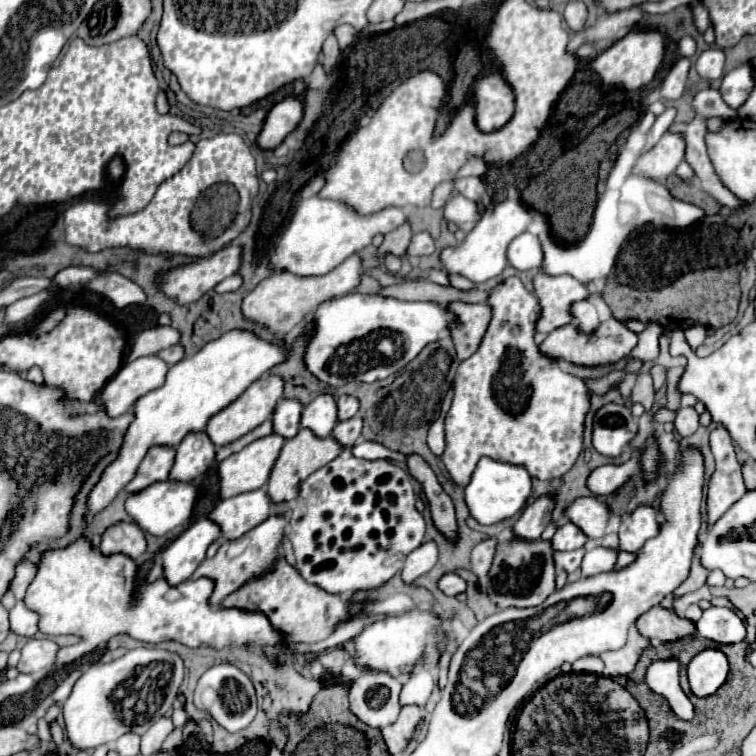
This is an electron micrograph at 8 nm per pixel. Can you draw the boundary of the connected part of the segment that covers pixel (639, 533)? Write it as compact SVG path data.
M640 506L632 512L622 514L622 524L618 530L620 550L638 552L642 548L642 544L656 534L654 530L658 530L654 508Z

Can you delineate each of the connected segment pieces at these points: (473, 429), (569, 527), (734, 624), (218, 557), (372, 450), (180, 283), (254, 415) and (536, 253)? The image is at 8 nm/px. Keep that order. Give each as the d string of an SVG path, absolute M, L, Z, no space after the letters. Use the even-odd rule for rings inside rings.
M508 278L504 284L500 284L496 290L492 290L490 294L490 306L492 306L492 320L490 320L490 326L482 338L482 344L480 348L476 350L474 356L470 356L468 360L462 360L458 370L456 370L456 376L454 376L454 398L452 398L452 404L450 404L450 410L446 412L446 418L444 418L444 432L446 432L446 448L440 456L440 460L444 462L448 474L452 476L452 480L458 484L458 486L466 486L470 482L470 476L478 464L478 460L482 456L488 456L488 458L494 458L494 460L500 460L500 462L510 462L510 464L522 464L528 468L528 472L538 478L538 480L550 480L550 478L558 478L562 474L566 474L572 464L576 462L580 450L582 450L582 438L584 438L584 420L586 420L586 414L590 410L590 390L588 386L584 384L584 380L564 372L560 368L560 360L558 358L550 358L546 354L540 352L538 344L534 342L534 334L536 334L536 322L542 314L542 308L540 308L540 302L538 298L528 292L524 288L524 284L520 282L520 278Z
M572 522L558 528L558 532L552 538L554 550L578 550L586 544L586 534Z
M708 608L696 622L696 632L702 638L718 644L736 644L746 638L746 626L730 608Z
M270 516L266 522L262 522L260 526L252 528L250 532L246 532L242 536L242 542L234 542L238 546L246 544L246 548L230 548L232 542L224 540L218 548L218 552L214 554L214 558L206 558L198 568L196 572L192 574L192 578L212 578L216 582L216 588L210 596L210 604L218 606L230 592L238 590L246 580L252 580L254 576L262 576L262 572L268 572L272 566L274 566L274 560L278 560L280 556L280 538L284 534L284 524L286 524L286 516Z
M360 440L360 442L356 442L356 444L352 446L352 454L354 454L356 458L362 458L364 460L380 460L388 458L391 461L400 463L404 463L406 460L405 454L398 451L388 450L386 446L378 444L378 442L372 442L372 440Z
M230 244L210 258L200 258L194 264L168 272L162 280L162 290L180 304L190 304L220 284L224 278L236 274L240 264L242 246Z
M266 374L262 378L258 378L256 382L252 382L246 392L228 408L224 408L222 412L218 412L218 416L214 416L214 420L210 420L210 424L206 426L206 434L210 436L210 440L214 442L214 446L226 446L238 438L242 438L244 434L248 434L250 430L254 430L256 426L260 426L264 420L268 420L278 404L278 400L284 394L284 380L276 374Z
M524 232L512 240L508 248L508 262L516 270L538 270L542 268L542 260L544 260L544 252L538 236Z

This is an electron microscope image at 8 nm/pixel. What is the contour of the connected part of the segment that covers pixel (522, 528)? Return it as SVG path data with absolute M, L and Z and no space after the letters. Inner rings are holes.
M538 496L534 502L530 502L518 522L514 524L514 534L526 540L536 540L544 532L544 528L552 520L552 510L556 502L552 496Z

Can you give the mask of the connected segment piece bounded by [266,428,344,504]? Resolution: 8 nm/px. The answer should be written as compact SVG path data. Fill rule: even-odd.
M302 428L298 432L298 436L290 438L284 444L284 448L282 448L282 452L280 452L280 456L276 460L276 466L274 466L272 474L270 474L270 480L266 484L266 490L268 490L270 498L272 498L272 502L274 504L276 502L292 502L296 498L296 494L298 494L298 490L296 490L298 482L304 480L306 476L310 476L312 472L316 472L318 468L326 466L328 462L332 462L336 456L342 454L342 450L344 450L344 446L338 444L338 440L334 436L318 438L308 428Z

